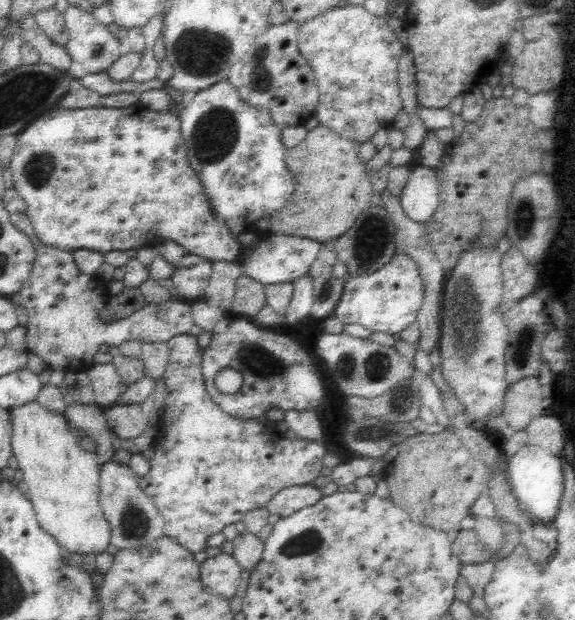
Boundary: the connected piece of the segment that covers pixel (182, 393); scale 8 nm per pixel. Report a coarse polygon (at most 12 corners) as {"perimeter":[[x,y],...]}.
{"perimeter":[[196,336],[166,343],[139,477],[164,535],[211,535],[312,484],[323,442],[213,402]]}

